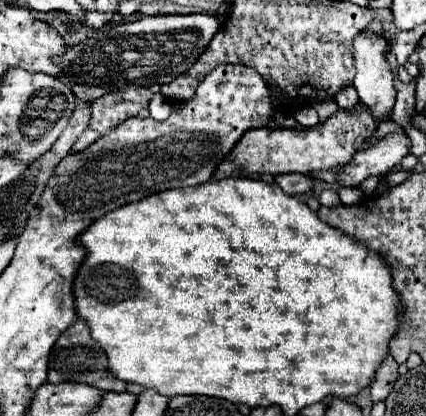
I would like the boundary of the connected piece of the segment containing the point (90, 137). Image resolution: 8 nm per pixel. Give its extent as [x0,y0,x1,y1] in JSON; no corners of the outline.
[72,128,100,152]

